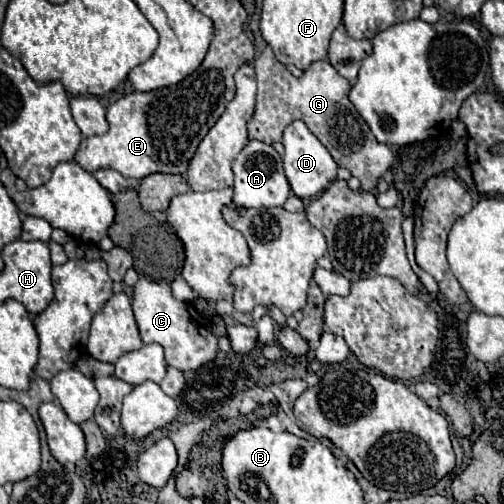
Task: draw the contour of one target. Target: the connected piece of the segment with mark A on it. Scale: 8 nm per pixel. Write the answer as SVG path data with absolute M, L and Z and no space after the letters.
M251 140L239 156L233 160L233 206L235 208L271 208L271 206L283 206L287 196L291 194L291 188L287 184L287 176L283 174L283 162L279 154L273 150L273 146Z

